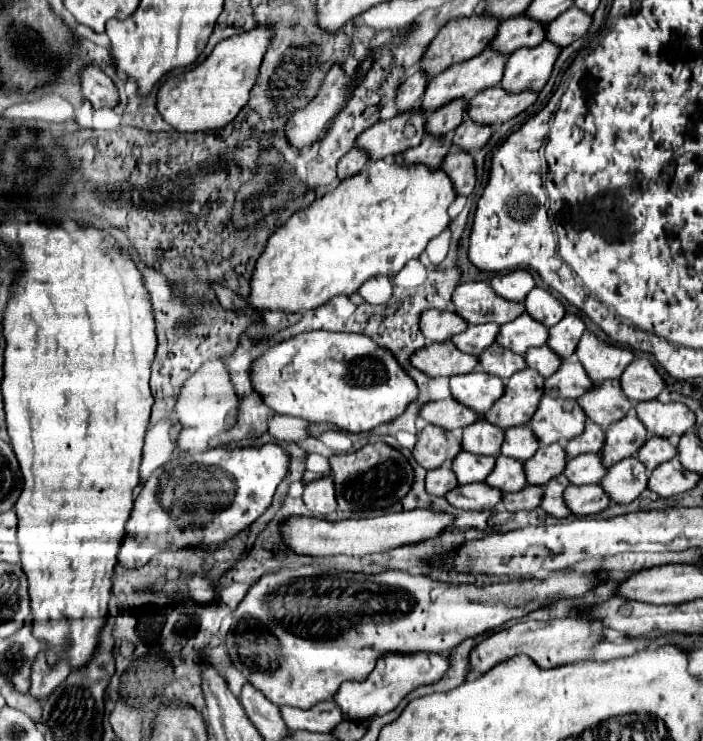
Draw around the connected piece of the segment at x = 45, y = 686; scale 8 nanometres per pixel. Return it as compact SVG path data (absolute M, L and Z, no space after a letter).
M41 653L37 657L37 663L33 665L29 693L37 701L43 701L43 699L47 699L63 683L63 679L69 673L71 671L69 671L69 667L65 667L65 663L57 663L57 667L49 667L47 661L45 661L45 653Z

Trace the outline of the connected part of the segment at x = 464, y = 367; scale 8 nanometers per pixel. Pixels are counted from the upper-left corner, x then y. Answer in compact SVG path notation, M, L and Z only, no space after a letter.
M429 343L409 357L409 363L429 377L453 377L469 373L477 367L477 357L457 351L453 343Z

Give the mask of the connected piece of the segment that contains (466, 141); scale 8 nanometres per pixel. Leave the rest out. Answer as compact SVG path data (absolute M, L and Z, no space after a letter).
M461 123L455 133L453 133L453 145L461 147L467 153L473 153L475 149L481 149L489 137L491 137L491 127L477 127L477 123Z

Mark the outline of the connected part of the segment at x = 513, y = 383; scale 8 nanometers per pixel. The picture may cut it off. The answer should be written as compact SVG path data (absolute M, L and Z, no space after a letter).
M523 369L515 373L507 385L505 393L493 403L489 413L485 413L485 419L493 423L499 429L509 429L515 425L525 425L529 421L529 415L537 409L543 377L537 375L533 369Z

